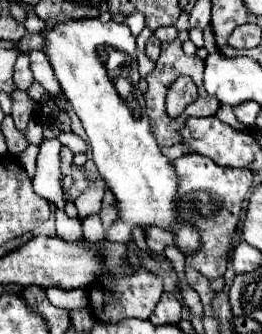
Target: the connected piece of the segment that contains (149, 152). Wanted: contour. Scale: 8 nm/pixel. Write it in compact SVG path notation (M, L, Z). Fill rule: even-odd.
M81 18L81 20L69 20L69 22L47 22L47 30L41 32L41 36L45 38L43 50L51 62L51 68L55 72L55 78L59 80L59 86L63 90L63 94L67 96L67 100L71 102L75 114L79 116L87 136L89 136L89 144L91 144L91 152L93 152L93 160L97 164L99 174L105 178L107 186L111 188L115 200L117 200L117 210L119 210L119 220L117 224L107 232L107 240L111 242L129 242L131 238L131 230L135 224L143 224L143 226L167 226L173 228L175 220L177 220L177 212L175 212L175 192L177 192L177 174L171 166L171 162L161 154L151 130L149 130L149 120L145 114L145 100L137 88L139 84L139 72L137 72L137 56L135 56L135 36L129 32L129 28L125 24L115 24L113 20L103 24L97 18ZM111 50L119 50L131 56L131 70L129 70L129 78L131 78L131 94L127 100L123 100L115 88L115 82L107 76L107 54Z

